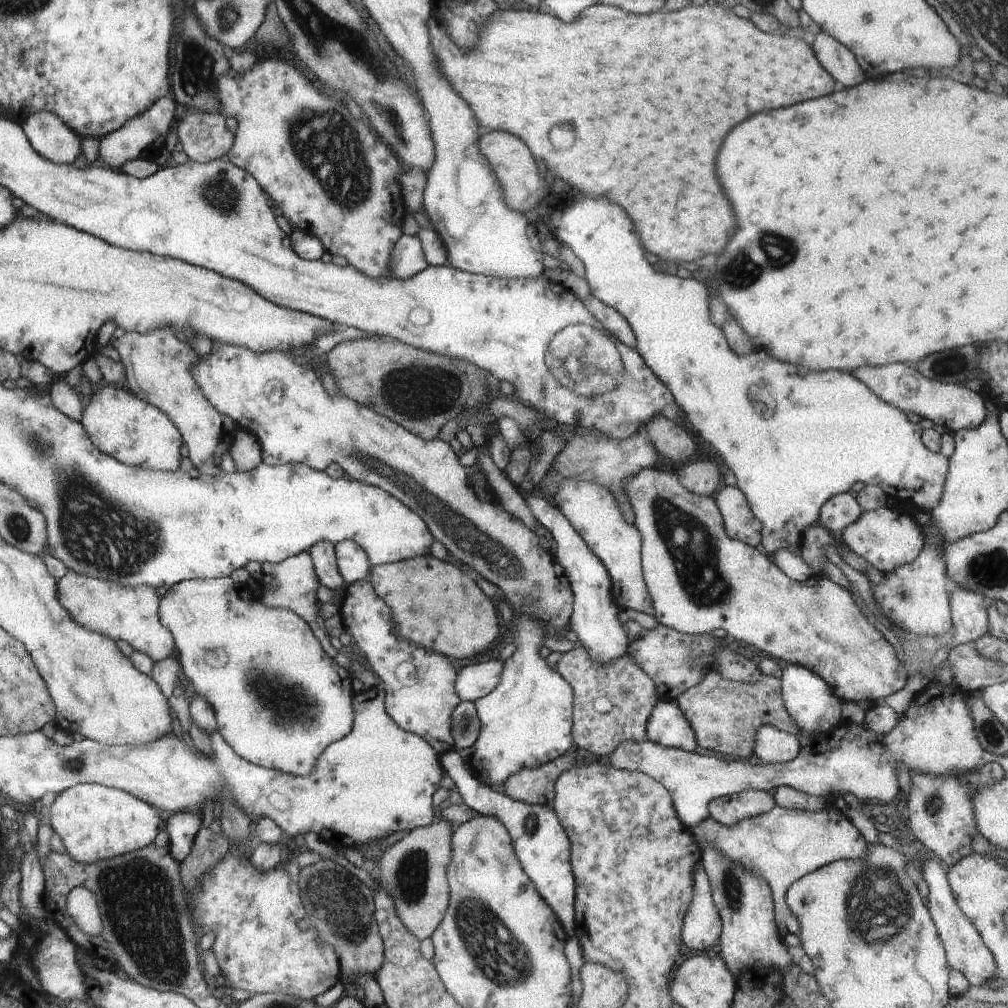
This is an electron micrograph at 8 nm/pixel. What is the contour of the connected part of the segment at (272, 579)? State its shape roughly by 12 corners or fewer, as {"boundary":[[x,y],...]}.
{"boundary":[[309,551],[253,576],[260,600],[308,623],[333,659],[325,620],[318,613],[321,585]]}

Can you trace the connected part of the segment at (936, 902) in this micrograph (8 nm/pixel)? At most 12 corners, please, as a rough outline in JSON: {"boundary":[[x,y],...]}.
{"boundary":[[922,864],[927,909],[949,967],[997,980],[994,957],[958,908],[944,864]]}

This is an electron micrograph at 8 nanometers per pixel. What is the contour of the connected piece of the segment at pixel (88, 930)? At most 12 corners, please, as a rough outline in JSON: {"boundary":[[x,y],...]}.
{"boundary":[[74,887],[66,897],[68,914],[88,936],[102,932],[94,894]]}

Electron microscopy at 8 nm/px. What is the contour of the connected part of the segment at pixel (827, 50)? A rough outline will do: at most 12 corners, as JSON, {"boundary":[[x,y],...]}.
{"boundary":[[824,31],[812,50],[844,89],[868,78],[852,52]]}

